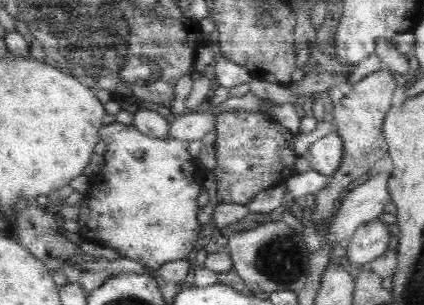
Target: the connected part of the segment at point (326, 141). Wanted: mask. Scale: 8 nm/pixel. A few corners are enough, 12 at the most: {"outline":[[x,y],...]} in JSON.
{"outline":[[336,133],[313,142],[307,152],[311,170],[332,175],[343,156]]}

